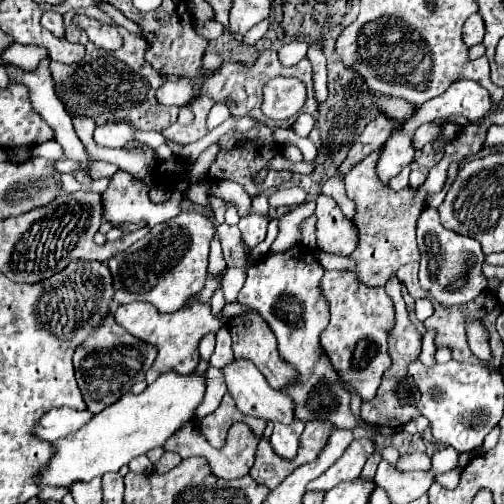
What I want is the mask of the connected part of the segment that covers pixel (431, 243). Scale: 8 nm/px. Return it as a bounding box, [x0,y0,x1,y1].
[417,207,487,306]

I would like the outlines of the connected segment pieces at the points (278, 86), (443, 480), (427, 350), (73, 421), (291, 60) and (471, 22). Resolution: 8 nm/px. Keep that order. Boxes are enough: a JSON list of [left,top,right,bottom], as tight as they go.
[[263,77,307,120],[435,468,461,489],[419,332,437,366],[35,408,93,442],[279,42,309,66],[463,14,485,46]]

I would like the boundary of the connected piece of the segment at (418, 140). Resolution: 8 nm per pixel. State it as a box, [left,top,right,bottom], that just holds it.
[413,124,437,150]

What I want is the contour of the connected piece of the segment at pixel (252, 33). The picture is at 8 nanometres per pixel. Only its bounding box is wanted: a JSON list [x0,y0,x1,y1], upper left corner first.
[241,20,269,46]

